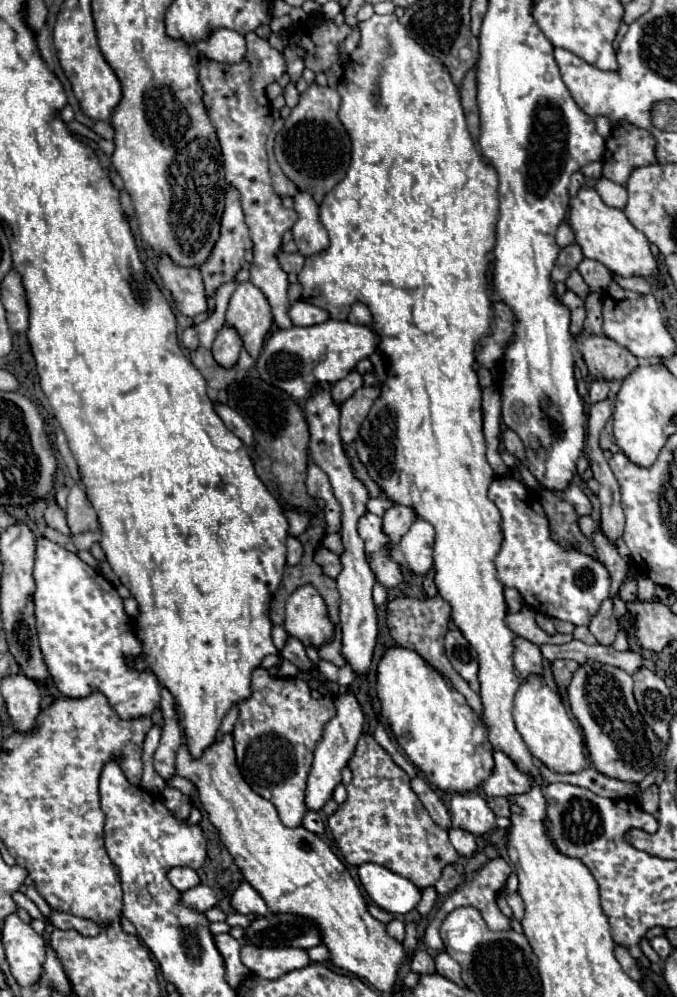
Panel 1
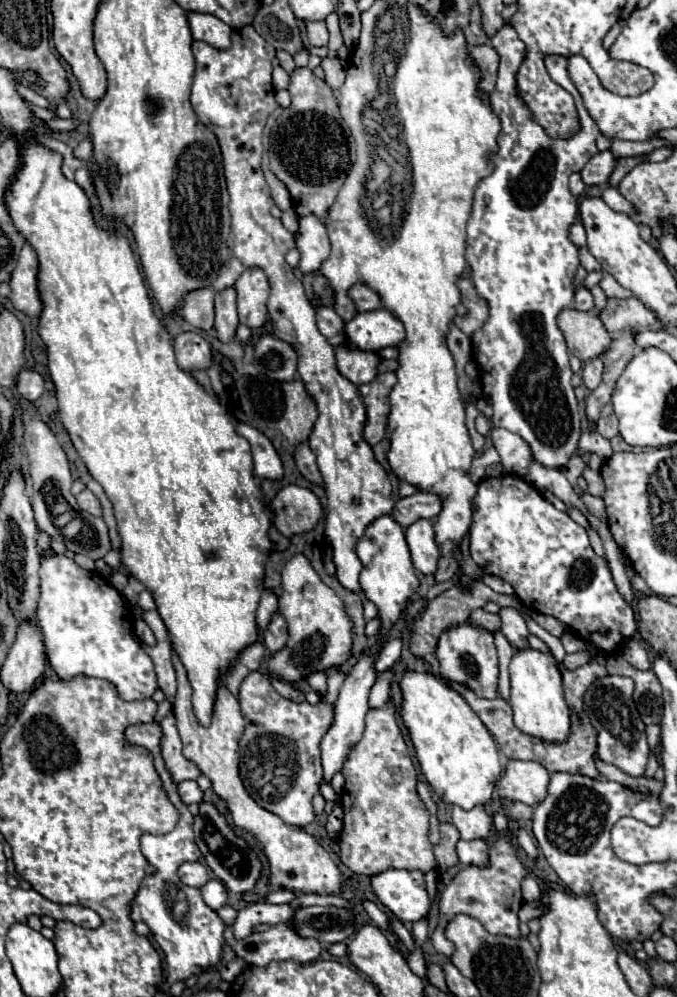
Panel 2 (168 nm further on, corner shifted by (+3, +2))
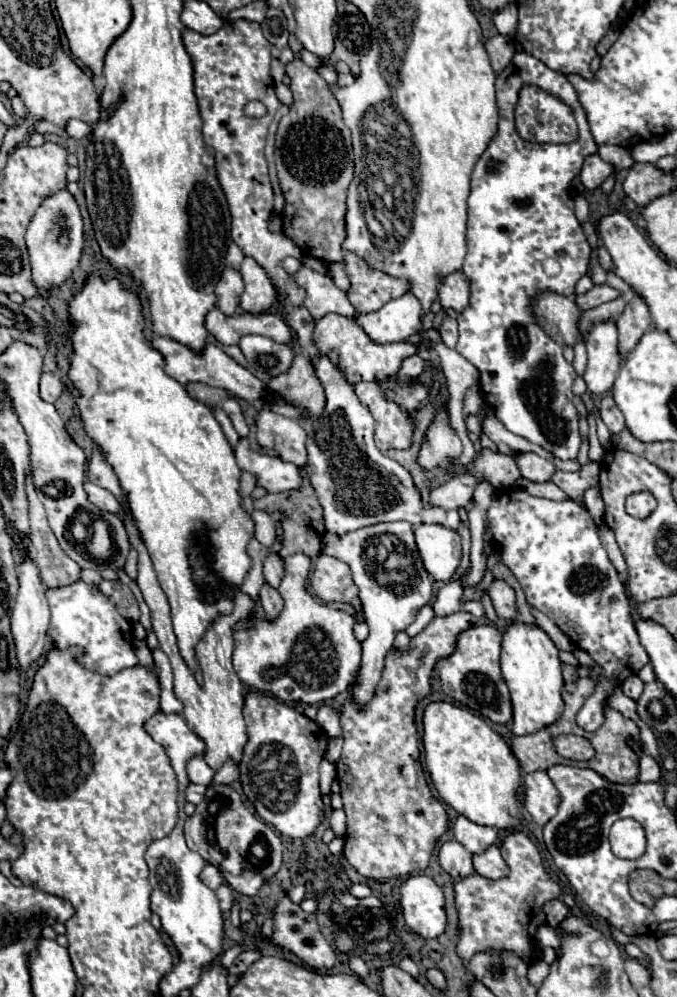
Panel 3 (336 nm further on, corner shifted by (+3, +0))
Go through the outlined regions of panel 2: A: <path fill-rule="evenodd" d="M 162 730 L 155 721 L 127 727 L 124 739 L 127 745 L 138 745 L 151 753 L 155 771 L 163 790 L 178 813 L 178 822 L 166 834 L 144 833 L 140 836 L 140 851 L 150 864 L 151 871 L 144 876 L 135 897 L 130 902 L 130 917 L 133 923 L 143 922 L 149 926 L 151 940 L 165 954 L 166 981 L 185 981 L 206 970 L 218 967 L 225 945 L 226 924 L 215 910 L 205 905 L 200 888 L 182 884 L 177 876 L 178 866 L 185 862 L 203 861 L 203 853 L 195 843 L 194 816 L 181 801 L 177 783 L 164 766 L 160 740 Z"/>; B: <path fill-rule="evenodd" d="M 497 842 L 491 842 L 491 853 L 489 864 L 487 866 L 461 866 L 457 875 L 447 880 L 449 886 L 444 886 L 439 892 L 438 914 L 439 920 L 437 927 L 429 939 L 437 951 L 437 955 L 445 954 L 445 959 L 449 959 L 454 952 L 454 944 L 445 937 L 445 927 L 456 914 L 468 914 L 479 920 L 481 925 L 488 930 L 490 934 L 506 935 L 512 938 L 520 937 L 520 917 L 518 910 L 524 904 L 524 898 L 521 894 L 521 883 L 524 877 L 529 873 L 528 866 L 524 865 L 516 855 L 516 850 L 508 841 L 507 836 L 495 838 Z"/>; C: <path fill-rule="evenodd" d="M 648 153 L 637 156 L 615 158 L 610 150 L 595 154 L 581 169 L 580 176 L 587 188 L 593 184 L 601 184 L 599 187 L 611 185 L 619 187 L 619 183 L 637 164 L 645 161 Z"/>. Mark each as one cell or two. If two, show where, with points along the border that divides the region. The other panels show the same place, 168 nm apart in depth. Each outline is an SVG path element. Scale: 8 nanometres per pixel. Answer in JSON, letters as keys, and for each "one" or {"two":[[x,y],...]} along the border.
{"A":"one","B":"one","C":{"two":[[617,158],[612,171],[607,183]]}}

